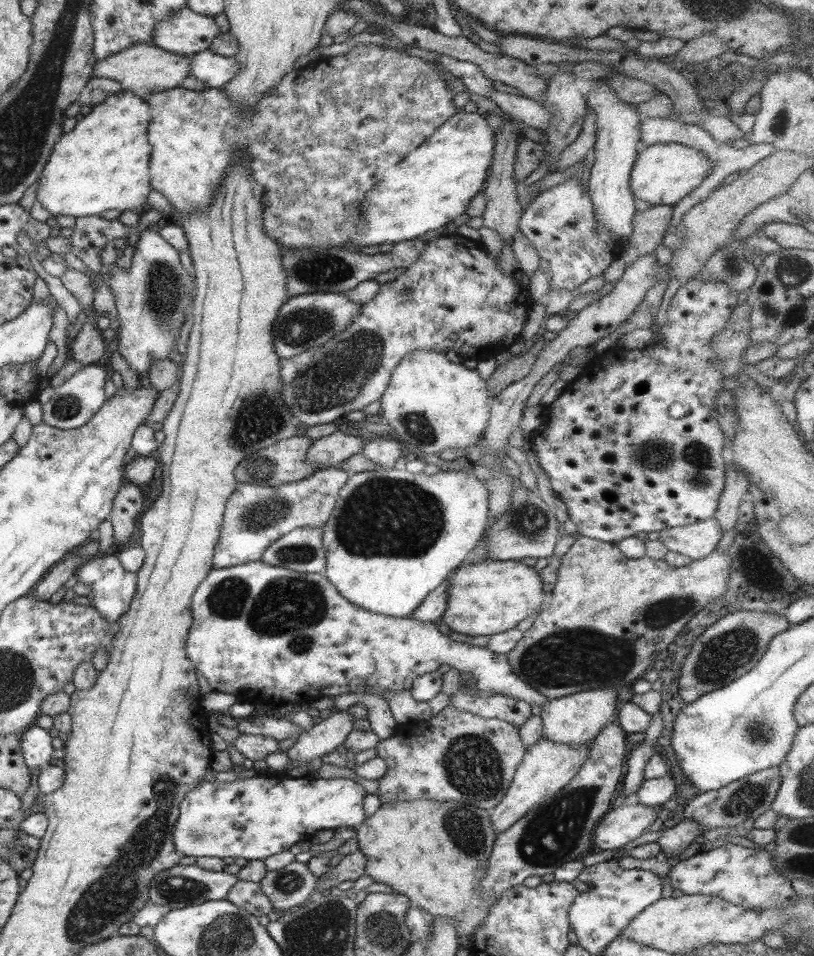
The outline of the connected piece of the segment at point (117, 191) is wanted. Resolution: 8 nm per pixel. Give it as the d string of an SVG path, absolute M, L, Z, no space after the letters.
M120 90L115 92L111 96L108 96L102 103L94 106L88 113L88 116L86 116L84 120L80 120L80 122L78 122L78 126L74 128L74 132L64 134L64 136L60 138L60 142L54 146L54 152L52 152L52 156L50 156L48 164L46 164L46 170L43 170L43 174L39 179L40 186L37 193L37 200L42 202L42 206L46 208L52 216L56 216L58 214L61 216L66 215L75 217L99 216L99 214L104 212L104 210L112 210L113 208L120 210L120 212L124 212L125 210L133 210L135 208L142 208L143 206L147 207L148 194L150 194L150 190L153 189L151 187L151 176L148 172L148 168L150 168L150 154L152 154L152 145L148 144L148 130L151 123L149 98L151 98L151 96L139 97L132 91Z

